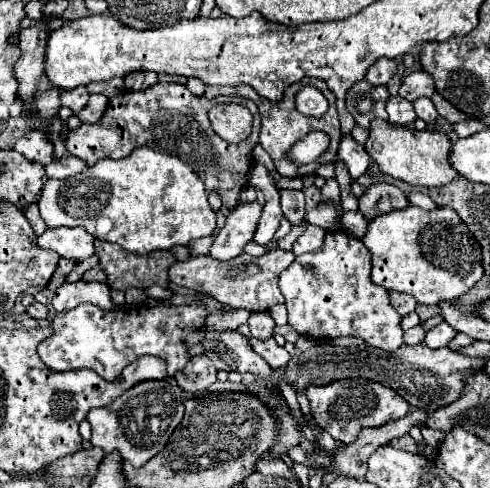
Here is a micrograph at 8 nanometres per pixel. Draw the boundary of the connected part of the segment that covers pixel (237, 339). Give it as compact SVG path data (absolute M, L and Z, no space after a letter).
M201 326L197 332L203 332L205 338L201 340L203 354L213 360L217 370L239 370L239 372L253 372L267 380L269 388L275 388L271 382L271 368L269 364L253 352L247 338L235 330L207 330Z

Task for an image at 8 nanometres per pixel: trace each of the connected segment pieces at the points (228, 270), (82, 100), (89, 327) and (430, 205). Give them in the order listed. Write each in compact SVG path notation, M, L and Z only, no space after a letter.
M281 248L267 250L263 256L249 256L241 254L229 262L213 260L211 256L195 256L185 262L175 262L169 268L169 280L171 284L209 294L217 302L229 306L229 308L247 308L251 312L265 312L275 304L283 304L285 298L277 286L279 274L295 260L291 252L285 252Z
M77 86L73 90L63 90L61 92L61 104L67 106L67 108L71 108L73 114L77 114L79 110L83 110L85 104L87 104L87 100L89 100L89 92L85 90L85 86Z
M199 302L187 304L187 306L167 306L167 304L159 304L155 308L125 308L119 312L105 312L99 310L93 304L81 304L73 310L67 310L65 314L57 314L53 320L53 336L43 340L39 344L39 356L41 360L51 368L51 370L79 370L79 368L91 368L93 372L97 372L101 378L105 380L115 380L121 376L123 368L129 366L133 360L137 360L137 356L143 354L153 354L159 356L167 362L167 372L169 376L175 376L189 360L187 348L183 346L183 338L197 330L203 322L205 322L205 306Z
M413 192L409 194L409 202L413 206L419 206L419 208L425 208L425 210L435 210L437 204L427 196L427 194L421 194L421 192Z

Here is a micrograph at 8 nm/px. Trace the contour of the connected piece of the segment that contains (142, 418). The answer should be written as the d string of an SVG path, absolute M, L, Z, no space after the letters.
M145 380L139 382L137 386L131 386L121 394L117 400L113 400L105 408L93 408L87 416L93 434L91 434L91 444L103 448L105 452L119 450L123 460L131 462L133 466L143 466L149 458L153 458L177 424L183 418L183 400L185 392L177 386L175 380Z

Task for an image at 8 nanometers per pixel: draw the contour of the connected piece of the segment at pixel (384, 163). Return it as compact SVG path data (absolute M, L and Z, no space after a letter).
M377 120L369 128L369 138L365 142L367 154L375 160L379 170L383 174L389 174L393 178L399 178L407 184L415 186L443 186L457 178L457 172L451 168L447 154L449 154L451 142L445 134L439 132L419 132L415 128L405 126L393 126L387 120Z

